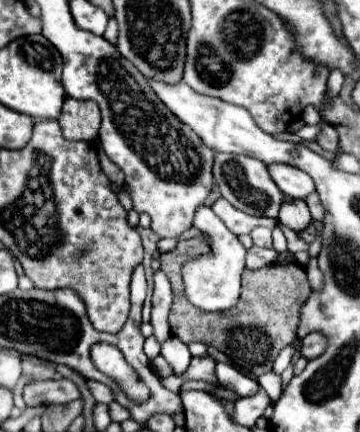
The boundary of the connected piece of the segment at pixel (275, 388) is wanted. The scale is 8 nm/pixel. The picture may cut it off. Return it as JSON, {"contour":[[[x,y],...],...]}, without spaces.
{"contour":[[[270,371],[258,377],[257,382],[266,390],[273,403],[279,400],[279,397],[283,392],[282,379],[280,375]]]}

